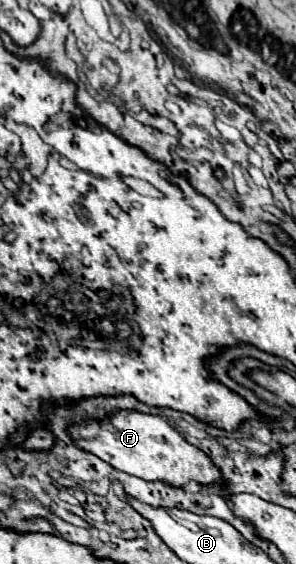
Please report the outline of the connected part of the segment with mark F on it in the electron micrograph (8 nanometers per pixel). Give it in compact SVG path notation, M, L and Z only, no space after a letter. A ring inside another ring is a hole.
M118 411L114 417L102 423L74 425L70 433L78 447L82 447L84 451L90 451L112 467L144 481L162 481L170 487L186 487L190 481L196 481L198 485L224 487L224 479L220 479L220 471L212 467L212 459L208 459L204 451L188 443L184 435L180 435L160 417L136 411Z

